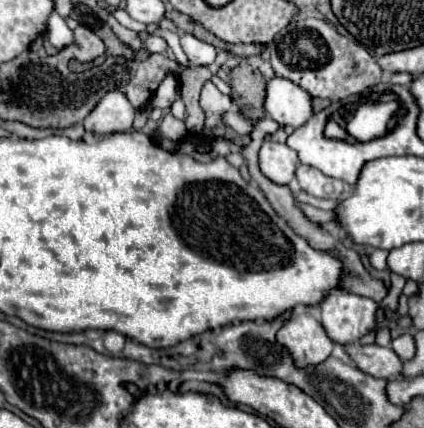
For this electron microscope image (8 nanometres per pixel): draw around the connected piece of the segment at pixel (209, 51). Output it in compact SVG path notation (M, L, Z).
M189 33L181 35L181 47L185 55L189 57L189 61L193 61L193 65L211 65L217 55L217 49L213 45L203 43Z

